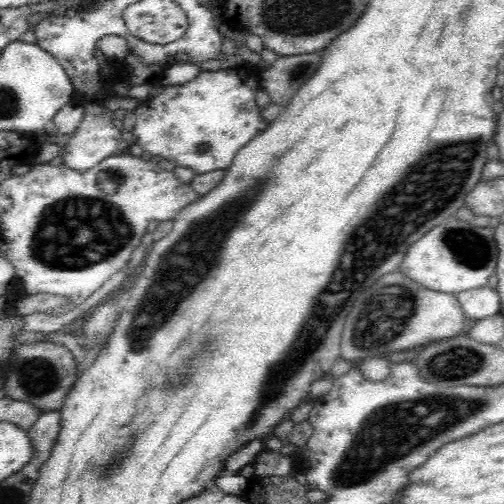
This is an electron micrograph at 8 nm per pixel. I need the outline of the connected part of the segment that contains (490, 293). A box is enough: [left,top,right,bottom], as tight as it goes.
[455,285,501,324]

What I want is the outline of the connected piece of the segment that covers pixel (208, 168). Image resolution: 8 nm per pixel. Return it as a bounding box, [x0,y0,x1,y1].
[134,68,269,175]

